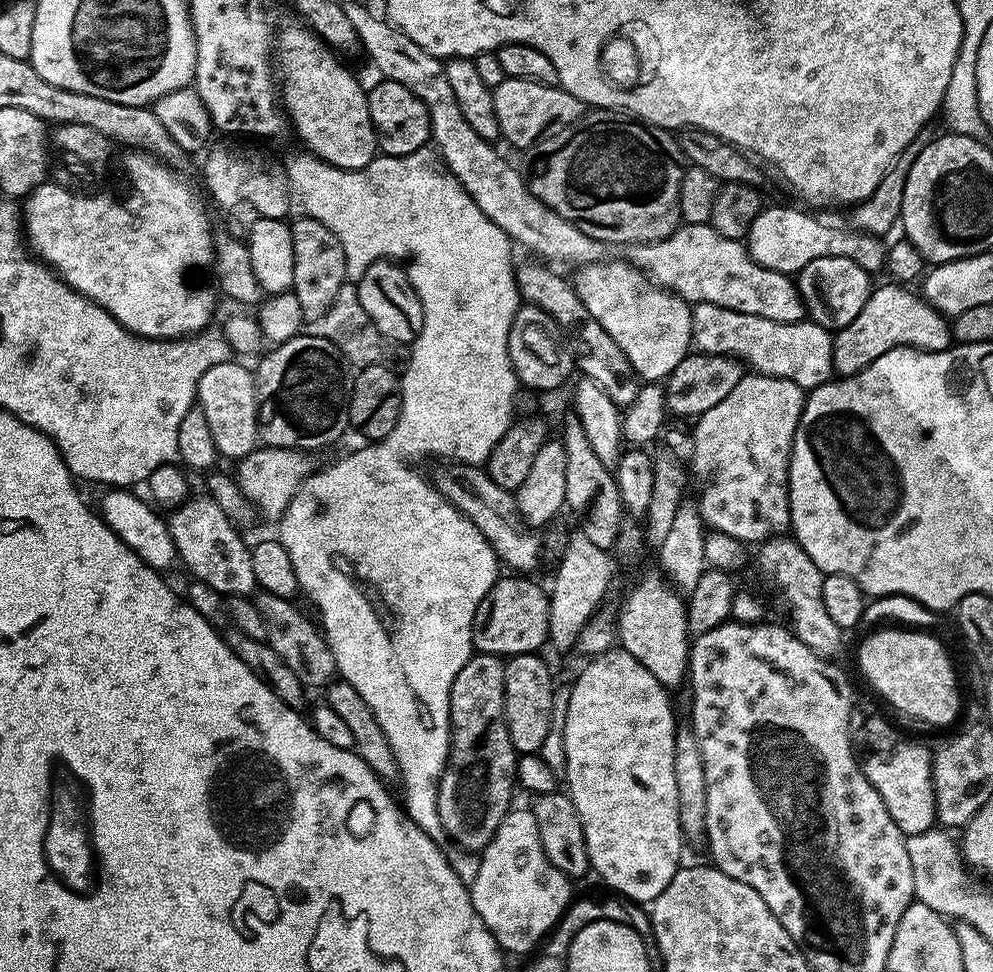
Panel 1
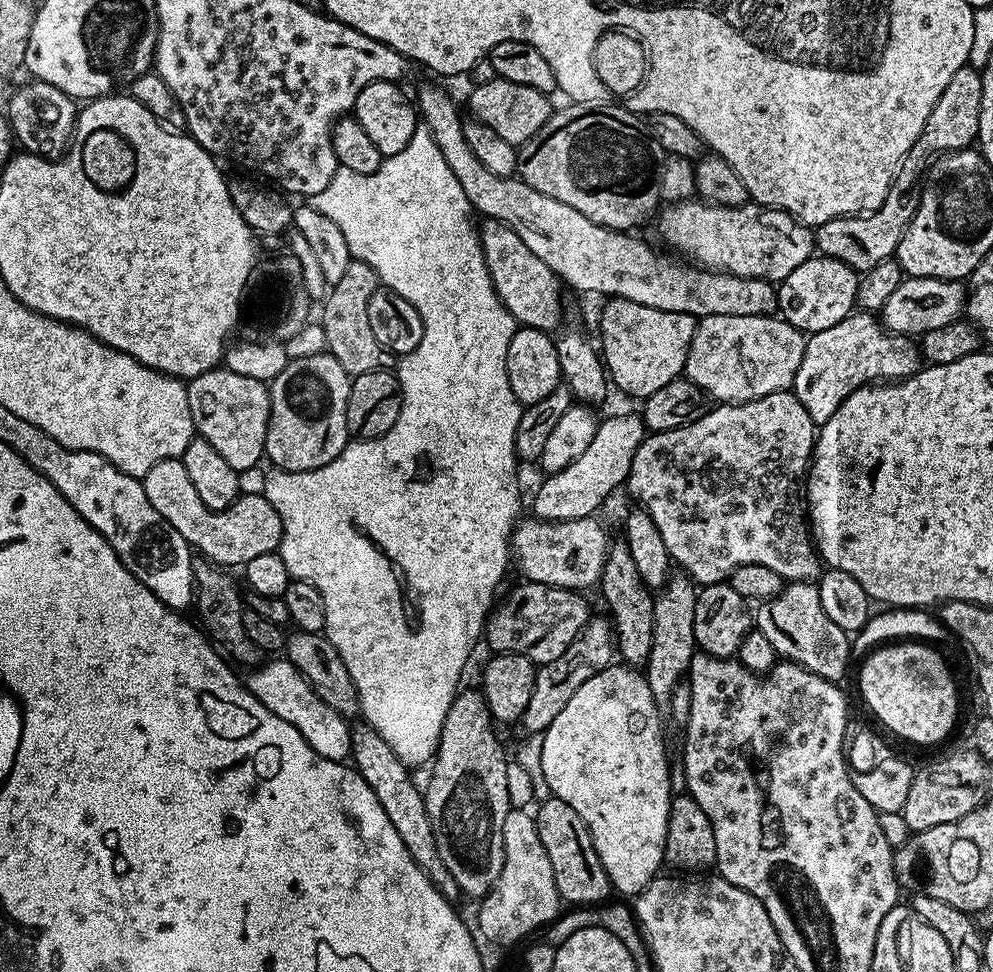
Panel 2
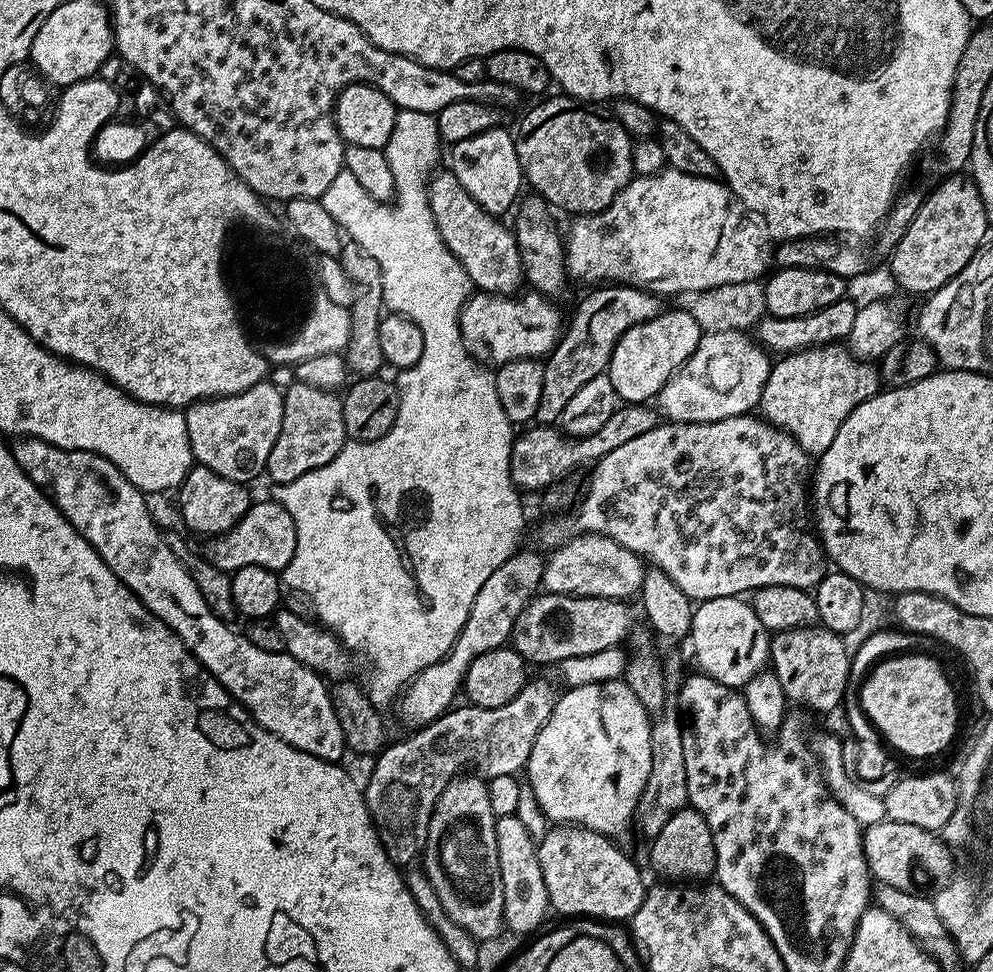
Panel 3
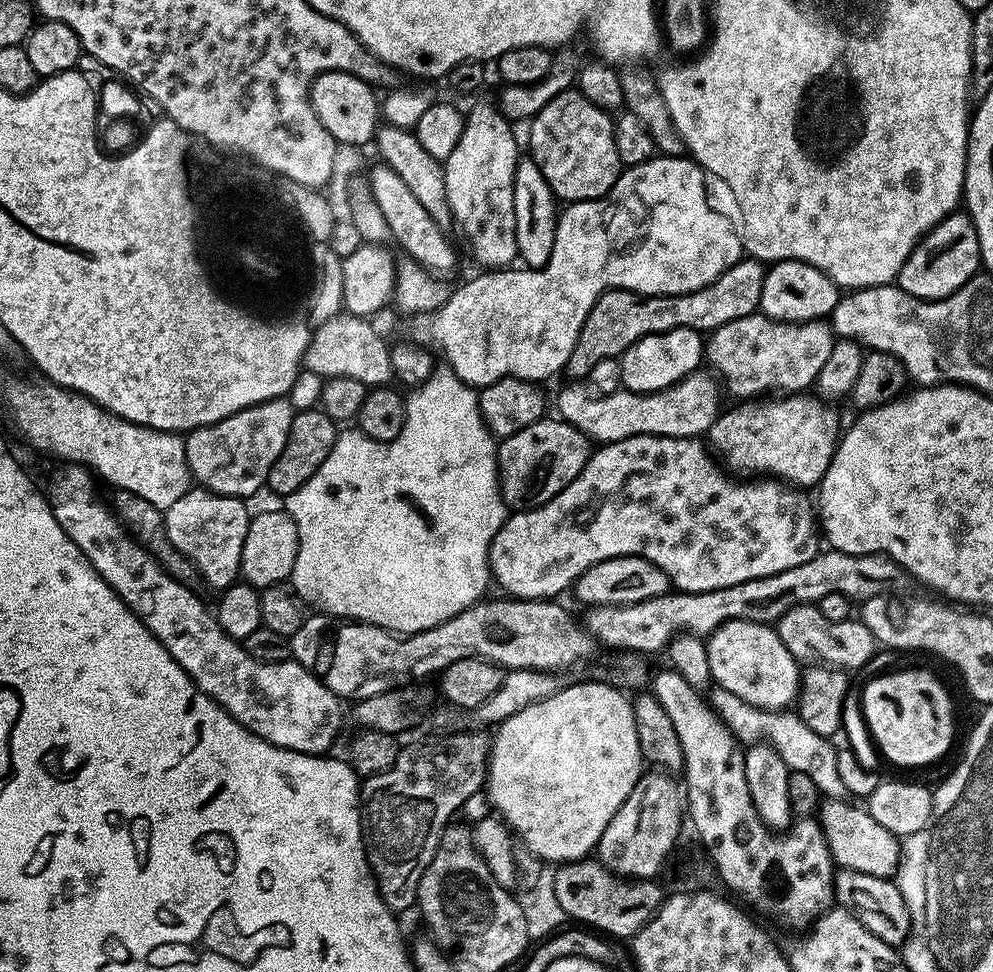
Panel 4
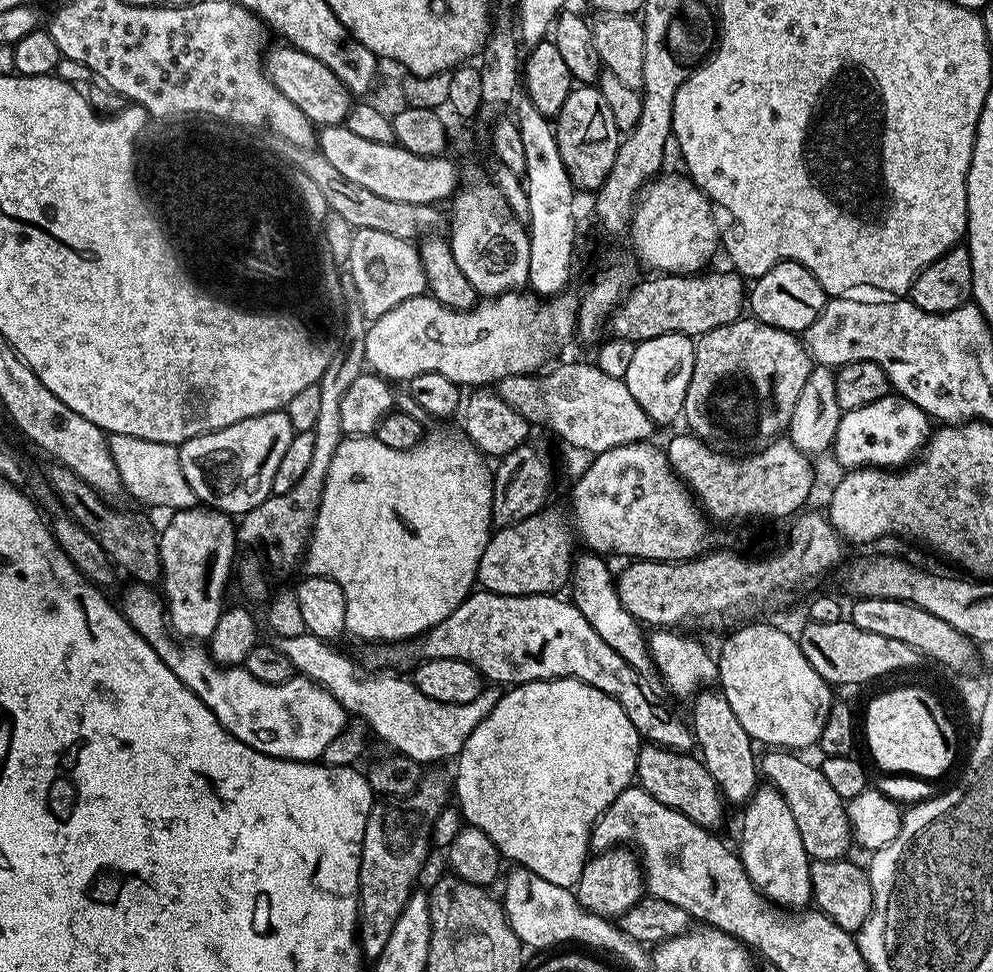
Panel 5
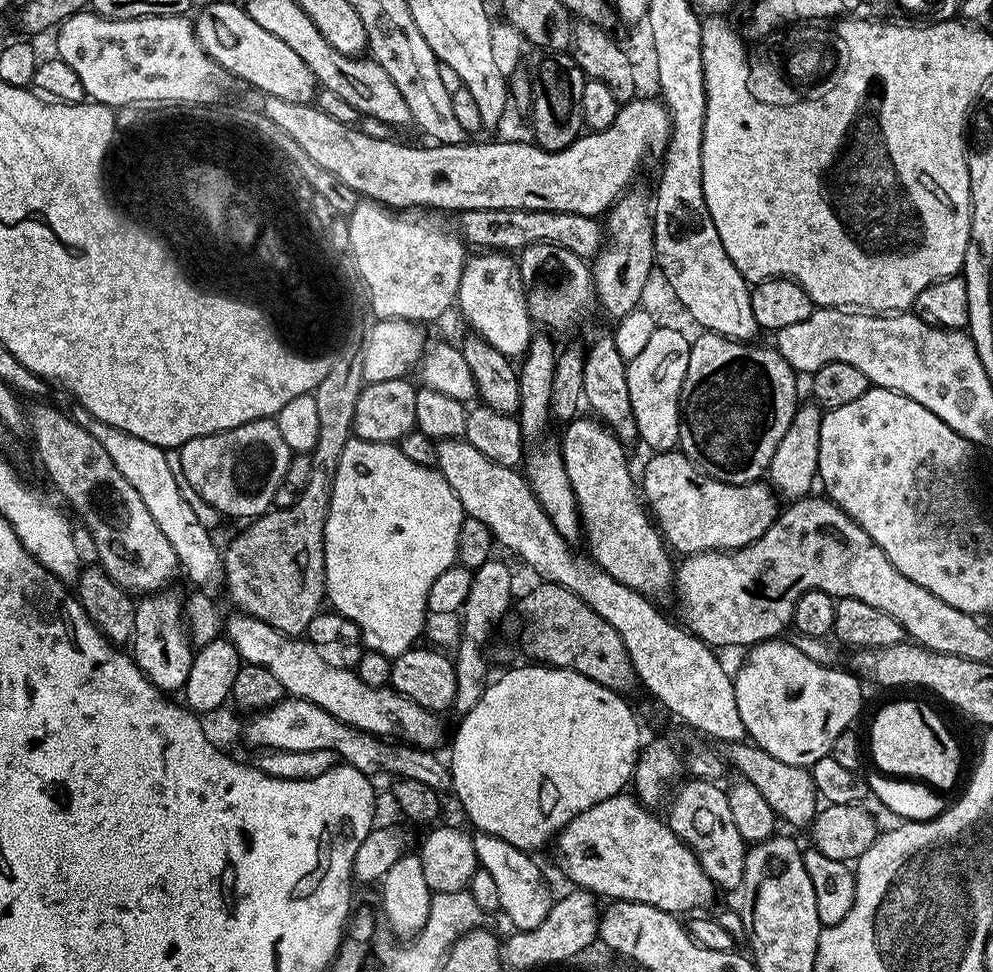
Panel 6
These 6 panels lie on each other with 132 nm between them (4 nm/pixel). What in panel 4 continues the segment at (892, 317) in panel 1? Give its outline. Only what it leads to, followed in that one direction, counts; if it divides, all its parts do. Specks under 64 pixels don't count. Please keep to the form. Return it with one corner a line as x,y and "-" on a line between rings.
784,394
779,398
756,398
751,402
740,402
735,405
737,408
721,411
716,417
716,421
712,423
706,433
707,443
710,445
711,451
722,461
723,467
732,474
767,474
772,478
779,478
793,486
799,486
801,489
808,490
819,485
821,478
826,474
826,470
832,461
832,455
836,452
836,445
842,435
842,423
840,424
840,416
835,412
831,403
825,402
816,394

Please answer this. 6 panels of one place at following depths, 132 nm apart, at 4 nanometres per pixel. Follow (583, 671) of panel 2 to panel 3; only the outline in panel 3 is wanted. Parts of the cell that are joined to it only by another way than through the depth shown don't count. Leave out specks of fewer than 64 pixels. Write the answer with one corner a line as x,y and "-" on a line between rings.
535,680
525,684
513,700
506,702
506,706
498,706
497,708
453,707
434,722
409,733
408,738
396,742
392,746
391,744
387,745
377,755
368,784
365,783
364,786
365,800
372,824
379,834
385,850
387,850
388,857
397,866
411,865
423,855
425,843
428,841
432,811
442,790
451,780
455,780
457,776
468,769
475,770
484,778
496,775
516,776
525,771
530,758
530,750
534,750
534,742
538,738
542,726
550,718
558,699
558,691
556,692
555,686
550,681

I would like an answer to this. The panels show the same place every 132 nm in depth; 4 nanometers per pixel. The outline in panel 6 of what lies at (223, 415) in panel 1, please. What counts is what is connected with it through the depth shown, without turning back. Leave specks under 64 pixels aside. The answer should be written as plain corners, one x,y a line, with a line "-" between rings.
265,418
246,422
225,432
190,438
178,449
186,482
214,506
221,517
264,515
273,507
272,499
279,490
292,461
293,453
286,446
275,419

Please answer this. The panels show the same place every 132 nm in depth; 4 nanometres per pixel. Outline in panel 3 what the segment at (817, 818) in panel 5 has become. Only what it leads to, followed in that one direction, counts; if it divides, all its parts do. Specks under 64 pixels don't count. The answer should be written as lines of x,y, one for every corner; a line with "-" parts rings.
884,819
876,825
865,827
862,835
864,837
864,857
873,881
907,892
910,888
908,875
911,874
915,864
932,876
945,875
944,877
947,877
953,871
953,853
948,845
936,832
928,832
922,826
910,826
910,822
894,822

